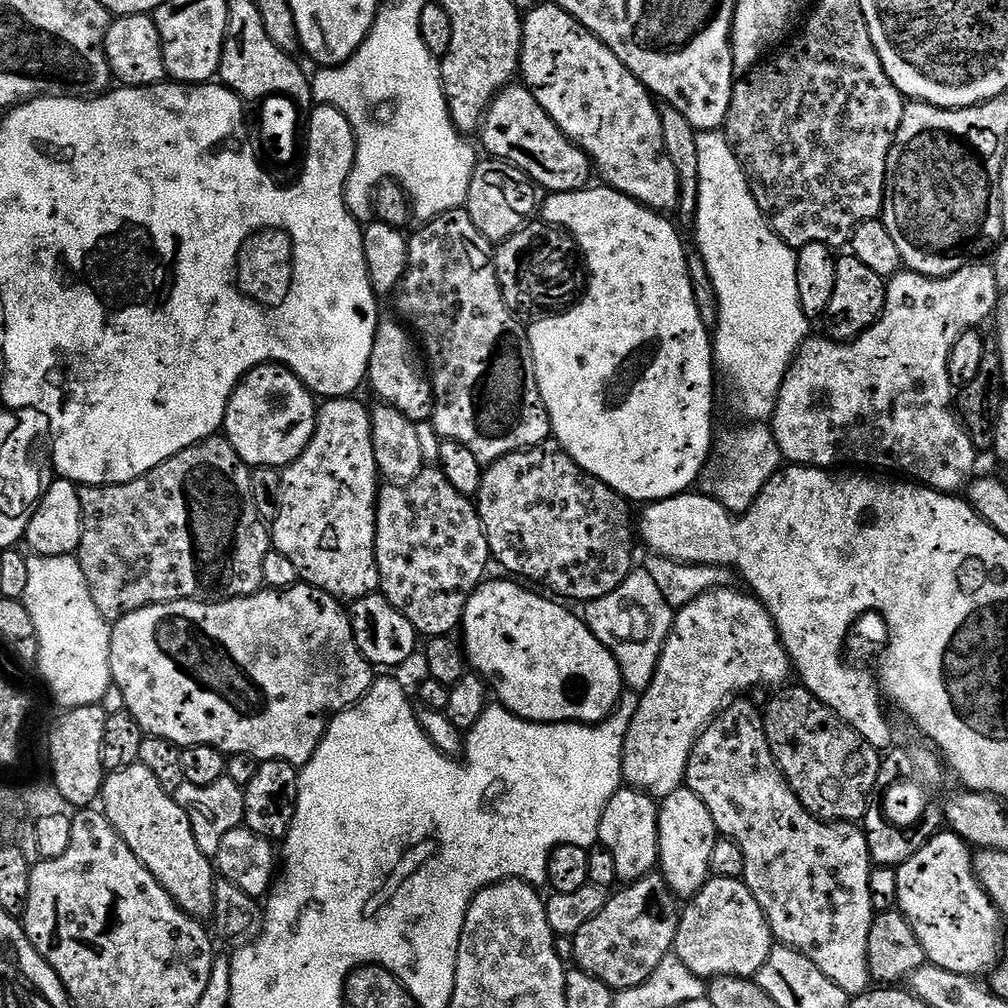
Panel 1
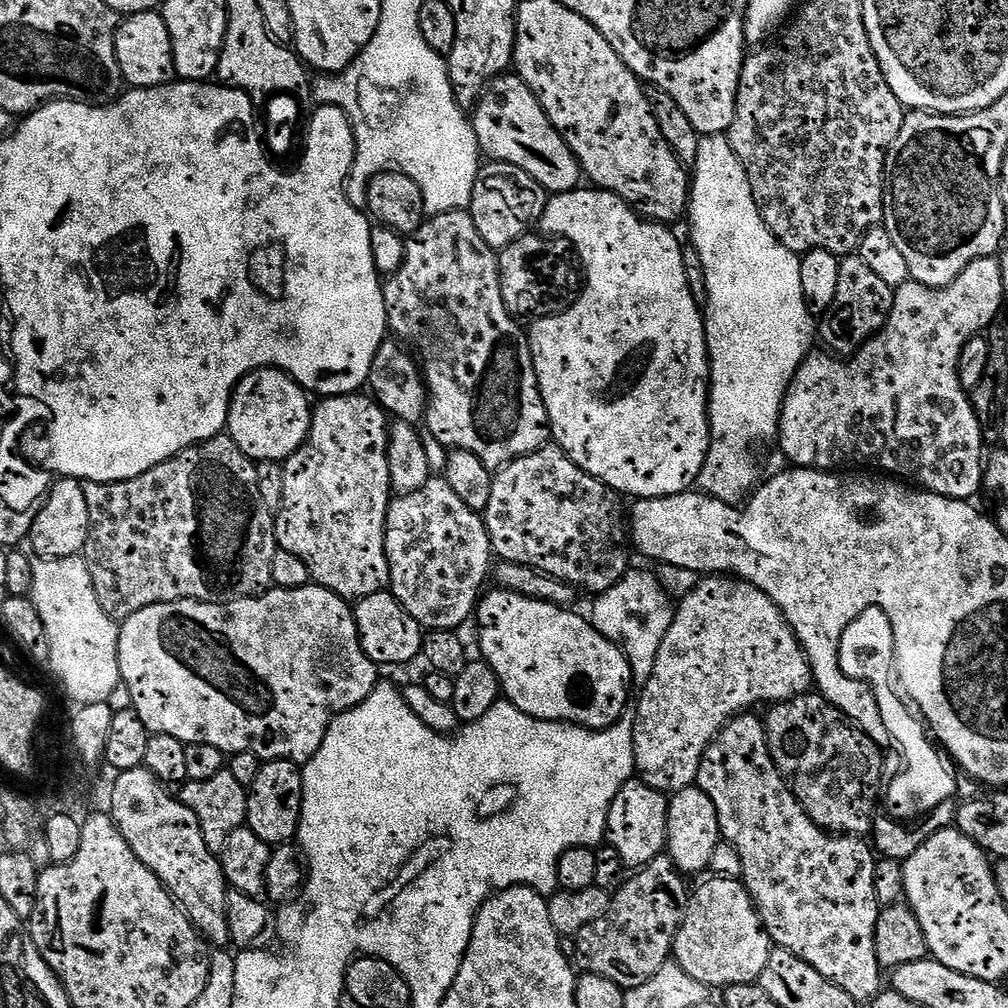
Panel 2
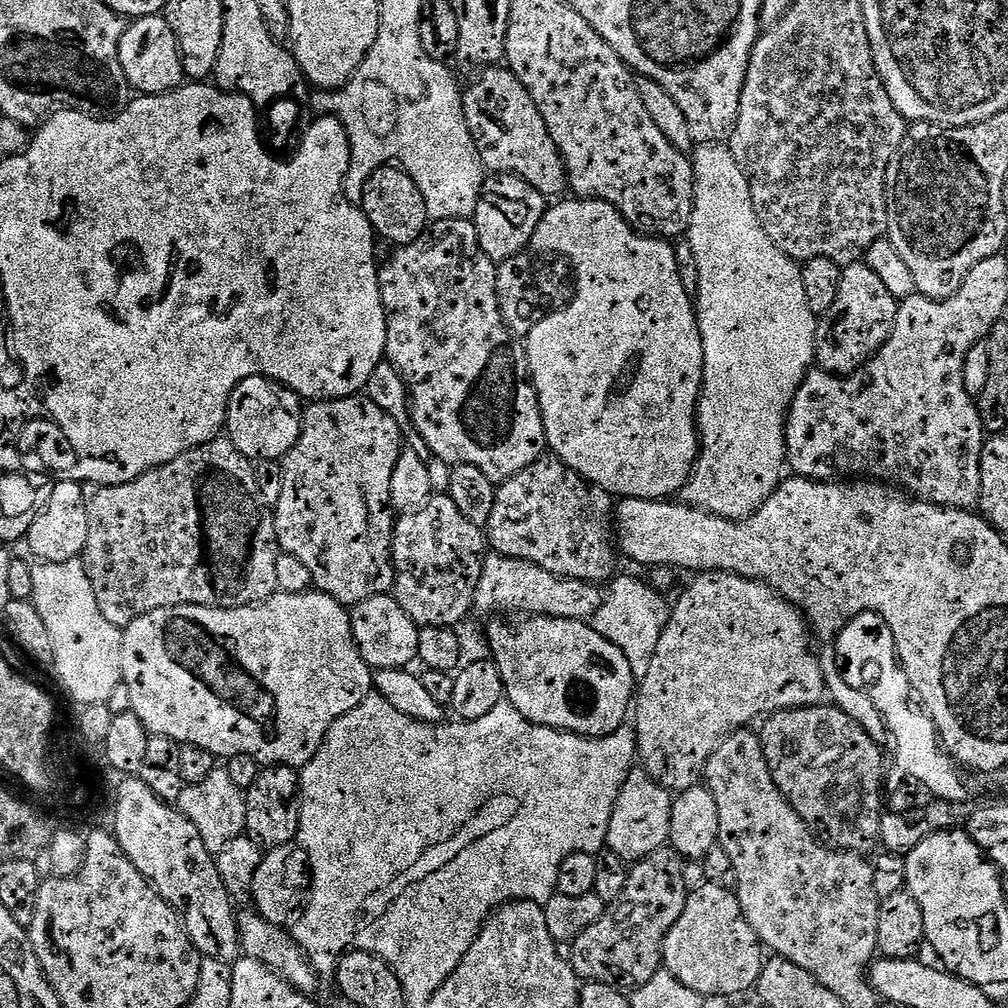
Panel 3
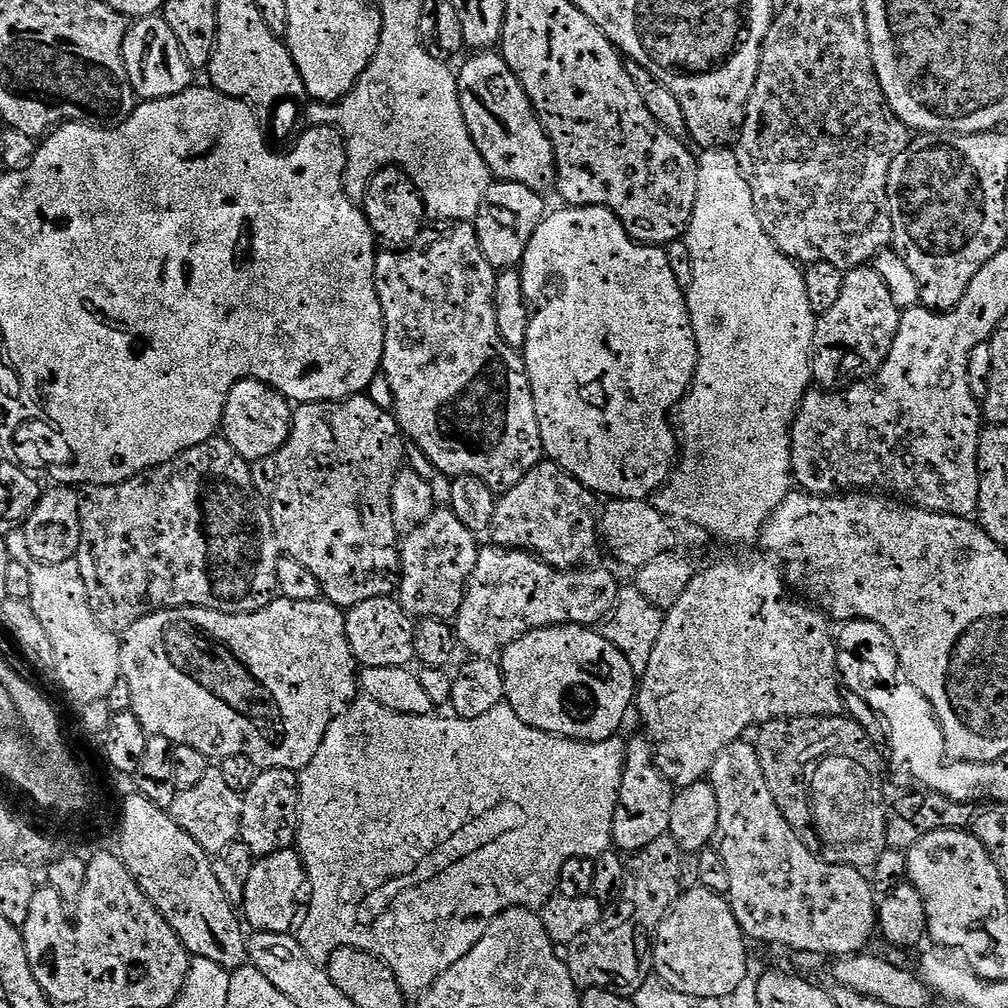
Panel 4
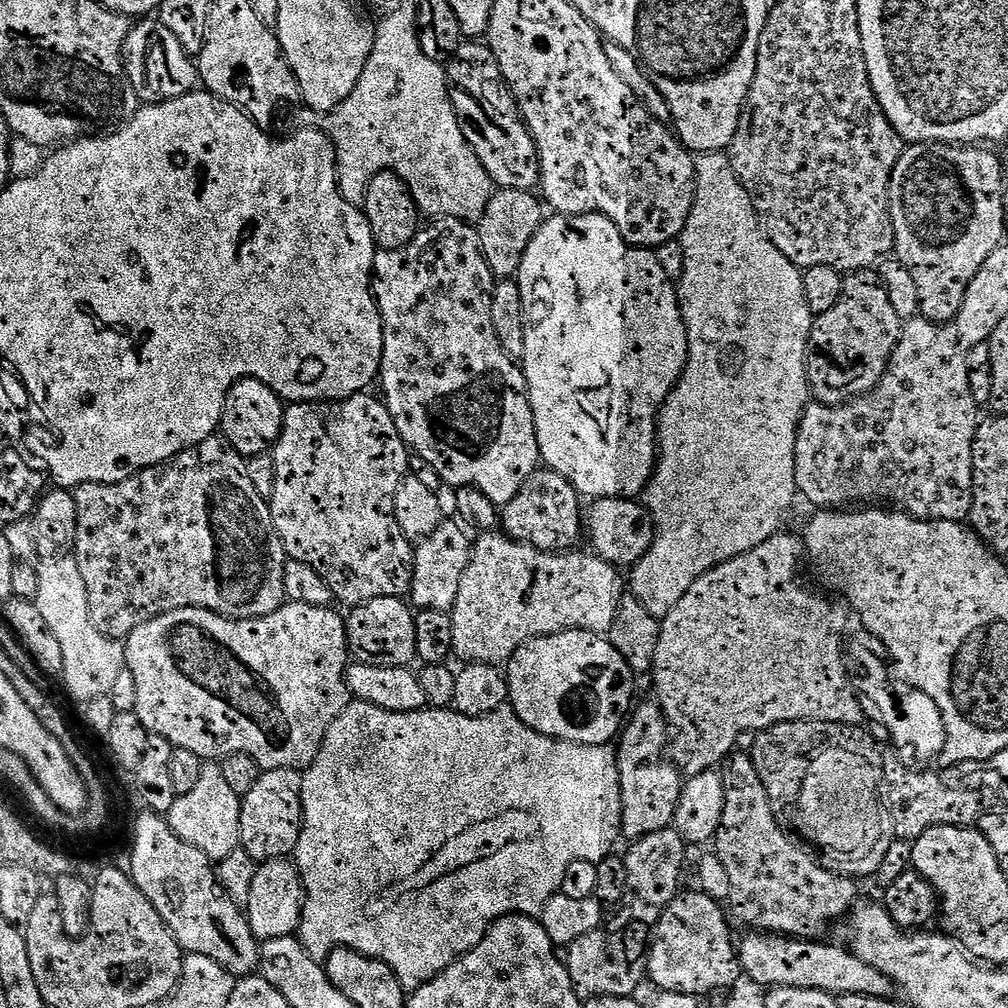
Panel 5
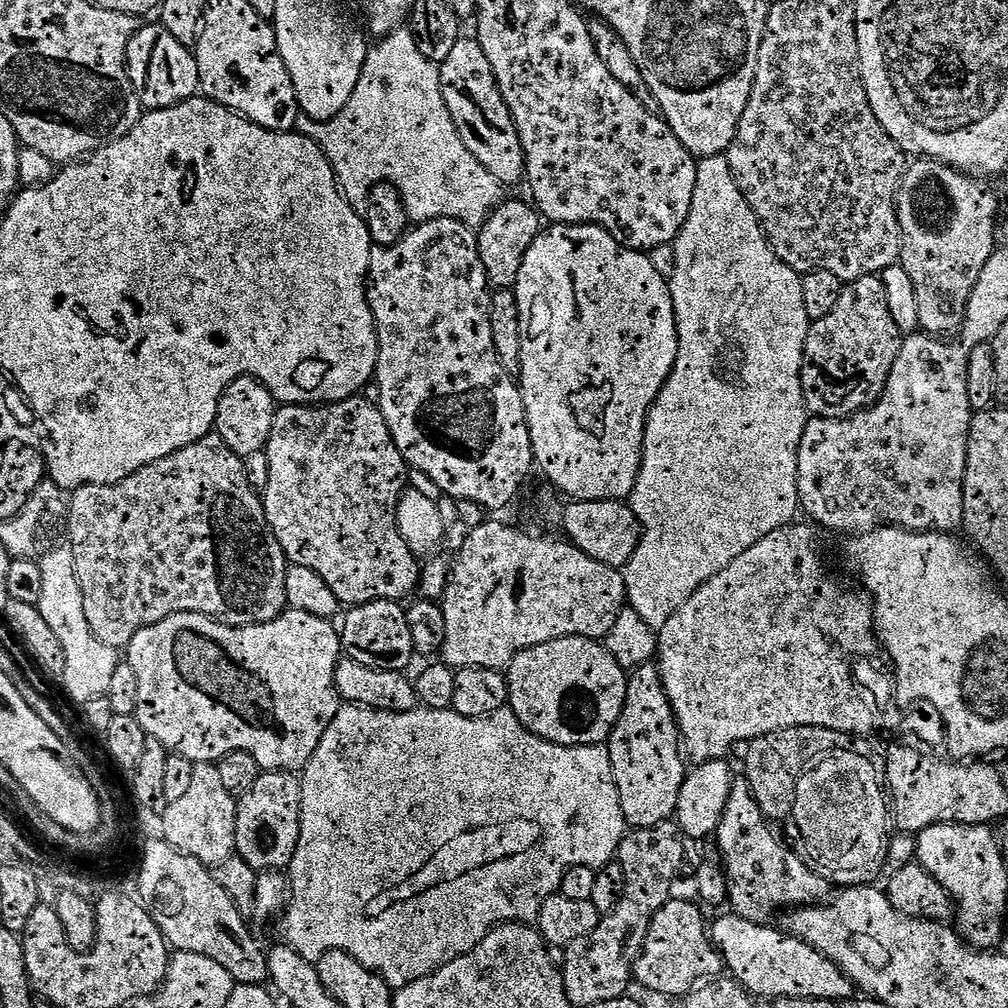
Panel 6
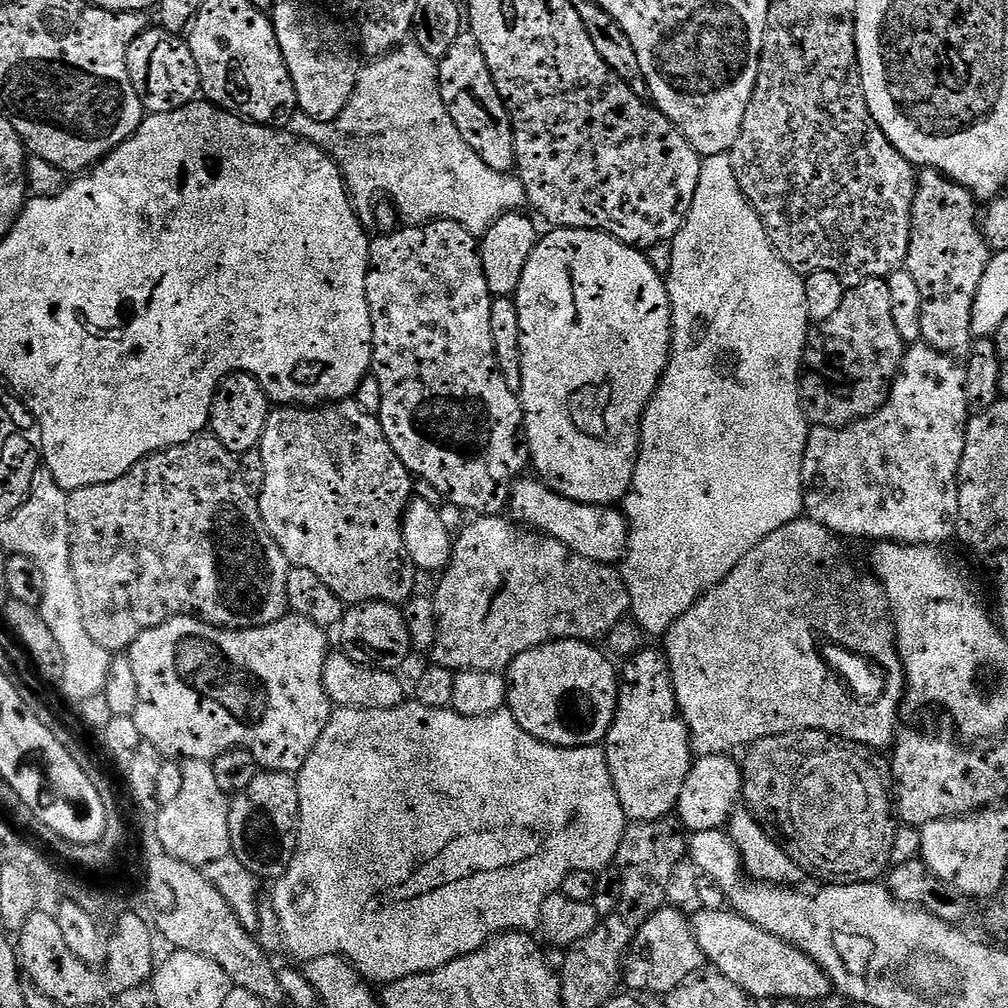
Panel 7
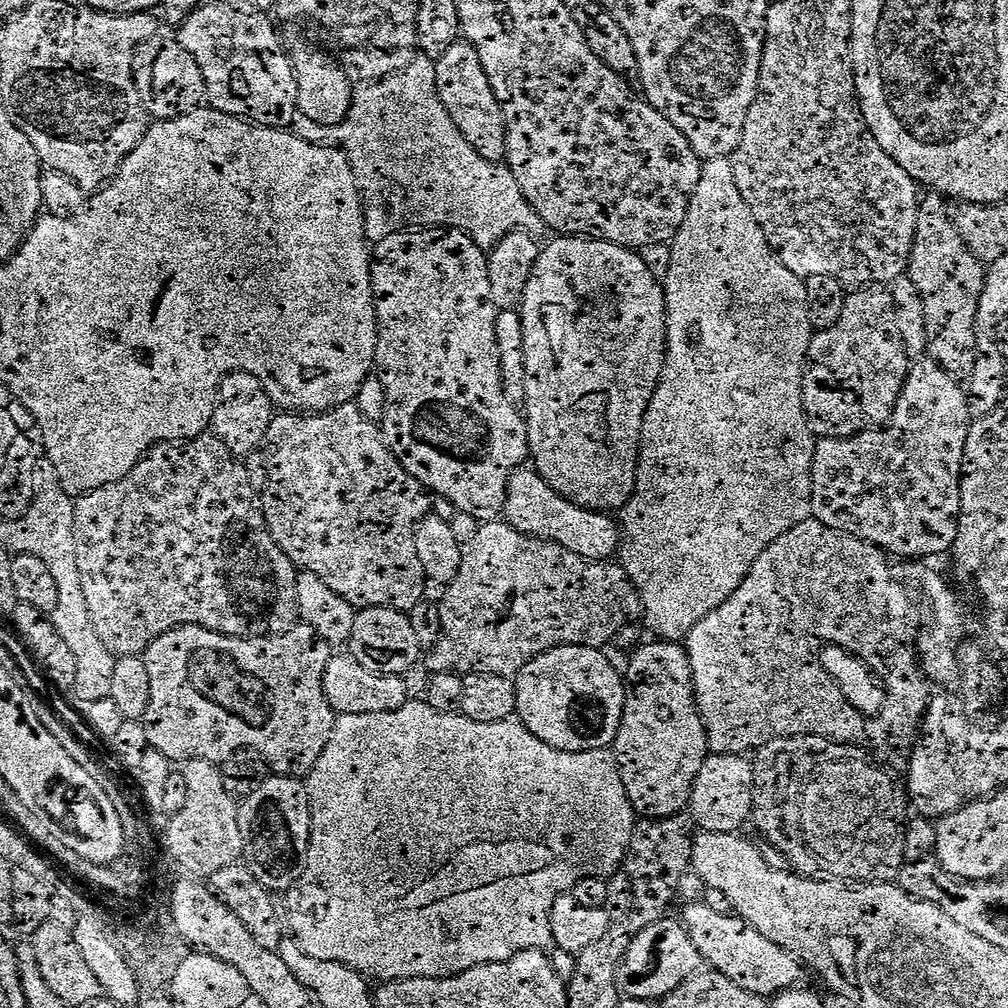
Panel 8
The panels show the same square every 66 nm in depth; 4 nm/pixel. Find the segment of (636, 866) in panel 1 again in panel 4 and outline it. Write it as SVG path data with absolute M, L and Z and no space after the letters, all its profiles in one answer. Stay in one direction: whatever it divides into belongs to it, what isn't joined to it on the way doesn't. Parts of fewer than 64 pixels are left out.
M651 739L627 741L624 773L620 783L618 806L614 810L612 843L621 853L640 852L650 842L669 835L670 806L674 806L676 792L670 781L656 769L656 753Z

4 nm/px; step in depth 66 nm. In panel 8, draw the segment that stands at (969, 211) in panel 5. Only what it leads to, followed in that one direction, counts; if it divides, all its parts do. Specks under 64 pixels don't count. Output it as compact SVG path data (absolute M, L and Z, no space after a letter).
M928 194L920 201L918 210L918 226L914 234L914 246L910 254L907 275L918 286L918 294L922 294L922 302L926 306L925 328L928 339L927 355L941 364L957 380L967 381L974 370L974 354L978 335L978 302L982 298L985 265L966 246L962 234L956 228L956 221L950 215L945 197L939 194Z

